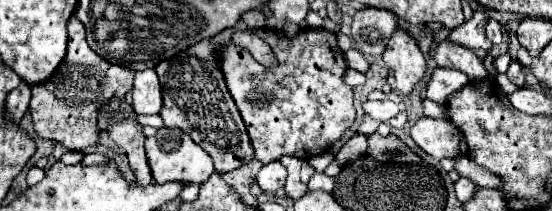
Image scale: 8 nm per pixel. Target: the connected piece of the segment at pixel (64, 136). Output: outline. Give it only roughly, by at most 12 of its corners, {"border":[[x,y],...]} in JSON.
{"border":[[68,21],[56,73],[32,85],[38,135],[66,149],[98,145],[100,109],[134,73],[96,55]]}

